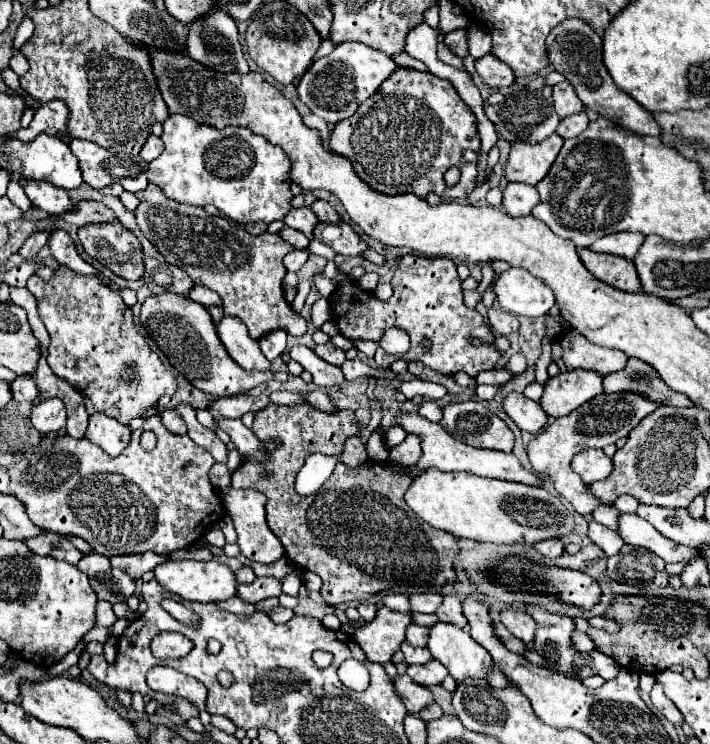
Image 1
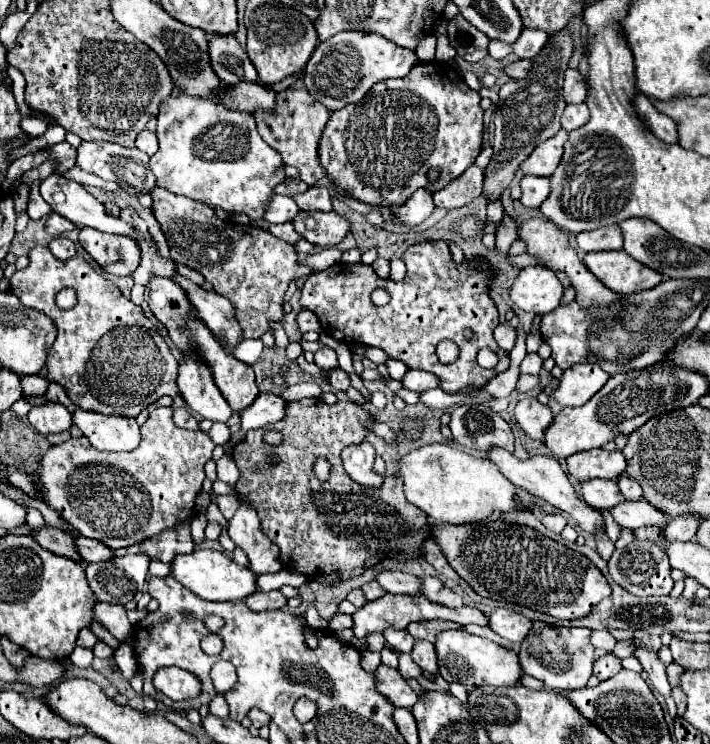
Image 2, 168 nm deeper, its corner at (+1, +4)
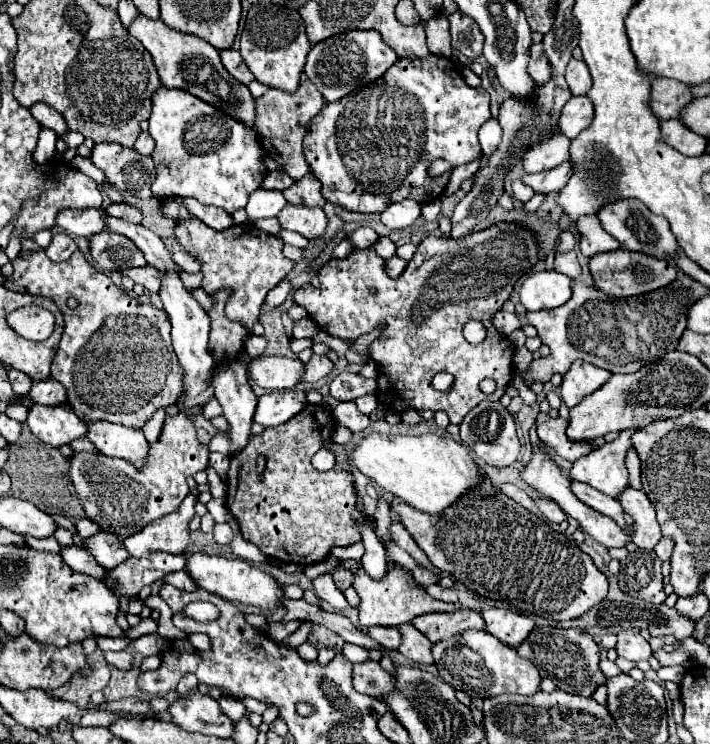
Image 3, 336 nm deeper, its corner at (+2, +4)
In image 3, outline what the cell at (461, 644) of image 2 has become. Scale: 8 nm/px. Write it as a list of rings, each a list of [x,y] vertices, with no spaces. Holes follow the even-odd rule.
[[[468,629],[464,633],[454,635],[454,641],[440,641],[432,647],[432,655],[434,655],[434,663],[438,667],[438,673],[444,681],[450,683],[452,689],[460,689],[472,697],[492,697],[492,695],[500,695],[500,693],[520,693],[520,695],[532,695],[540,689],[540,673],[536,671],[536,667],[532,665],[532,661],[528,659],[520,659],[516,649],[504,645],[502,641],[498,641],[494,635],[490,635],[488,631],[476,631],[476,629]]]

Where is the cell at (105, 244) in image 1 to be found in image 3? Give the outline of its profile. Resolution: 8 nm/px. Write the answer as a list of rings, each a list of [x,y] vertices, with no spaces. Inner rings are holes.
[[[102,231],[90,237],[90,255],[100,269],[124,271],[132,267],[144,267],[144,255],[124,235]]]

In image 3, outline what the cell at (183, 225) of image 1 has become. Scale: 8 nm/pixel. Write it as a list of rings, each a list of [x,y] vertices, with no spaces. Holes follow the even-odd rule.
[[[198,217],[178,219],[174,225],[176,241],[184,247],[186,253],[196,257],[202,265],[204,291],[210,295],[228,287],[230,297],[226,301],[226,317],[238,321],[248,331],[260,317],[260,307],[270,289],[274,289],[294,267],[296,263],[284,257],[284,241],[274,235],[266,235],[256,229],[252,223],[232,225],[226,231],[216,231],[204,225]]]

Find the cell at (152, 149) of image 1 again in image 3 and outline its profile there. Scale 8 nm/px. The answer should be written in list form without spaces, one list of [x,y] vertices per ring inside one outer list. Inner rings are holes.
[[[140,133],[140,137],[136,139],[136,151],[142,155],[150,155],[154,151],[154,139],[148,133]]]

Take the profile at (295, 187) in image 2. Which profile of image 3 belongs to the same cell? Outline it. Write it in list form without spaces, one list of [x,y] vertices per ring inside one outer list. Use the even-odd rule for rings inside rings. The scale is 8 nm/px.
[[[270,171],[268,179],[264,179],[264,189],[278,189],[278,191],[284,191],[288,187],[294,185],[294,179],[288,177],[284,171]]]

